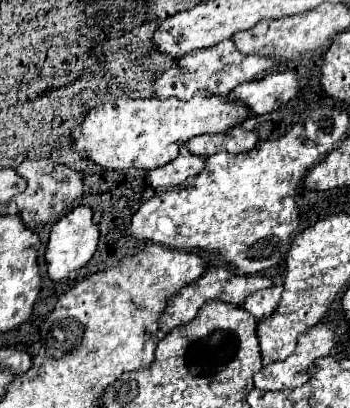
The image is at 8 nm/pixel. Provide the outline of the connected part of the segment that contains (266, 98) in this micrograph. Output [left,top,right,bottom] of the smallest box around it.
[229,71,299,115]

